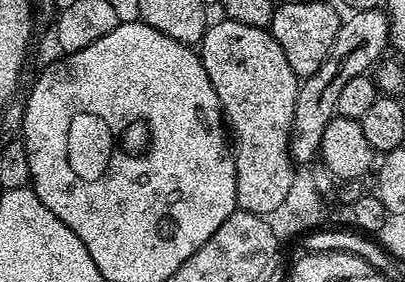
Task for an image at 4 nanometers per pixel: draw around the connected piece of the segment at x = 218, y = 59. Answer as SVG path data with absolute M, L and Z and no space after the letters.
M222 19L217 24L209 24L204 29L204 36L200 39L198 45L198 55L202 66L206 70L206 74L210 78L210 82L214 86L214 90L220 99L220 107L222 109L223 119L226 121L227 127L236 131L236 144L234 140L234 155L236 157L236 206L239 211L249 212L250 214L258 214L265 218L271 217L271 212L276 212L280 207L288 204L288 195L294 183L294 161L288 151L288 131L292 128L292 119L294 118L294 110L296 109L296 99L298 98L298 90L300 89L298 78L294 74L294 70L290 70L290 62L286 62L286 54L282 54L282 46L278 46L278 42L274 39L271 31L266 28L255 28L254 26L242 26L242 22L234 22L230 19Z

